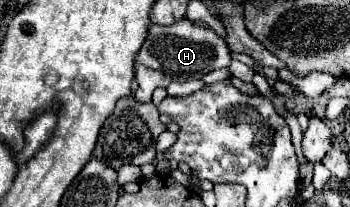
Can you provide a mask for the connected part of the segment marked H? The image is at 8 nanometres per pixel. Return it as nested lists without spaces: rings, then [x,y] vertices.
[[[181,18],[171,26],[153,24],[135,58],[135,64],[147,66],[151,70],[159,70],[175,82],[185,82],[193,78],[199,80],[217,68],[229,66],[229,62],[231,62],[231,56],[225,40],[219,38],[207,24],[191,22],[189,18]]]

